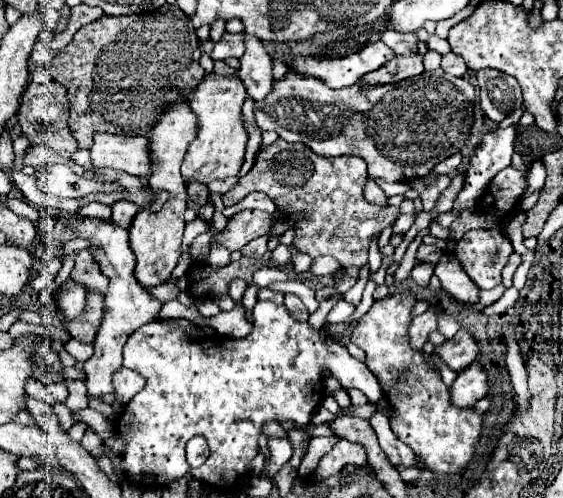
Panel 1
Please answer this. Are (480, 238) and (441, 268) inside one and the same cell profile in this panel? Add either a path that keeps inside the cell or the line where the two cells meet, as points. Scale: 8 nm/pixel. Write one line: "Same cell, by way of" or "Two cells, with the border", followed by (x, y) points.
Two cells, with the border (452, 254), (460, 262), (466, 275), (481, 290)

